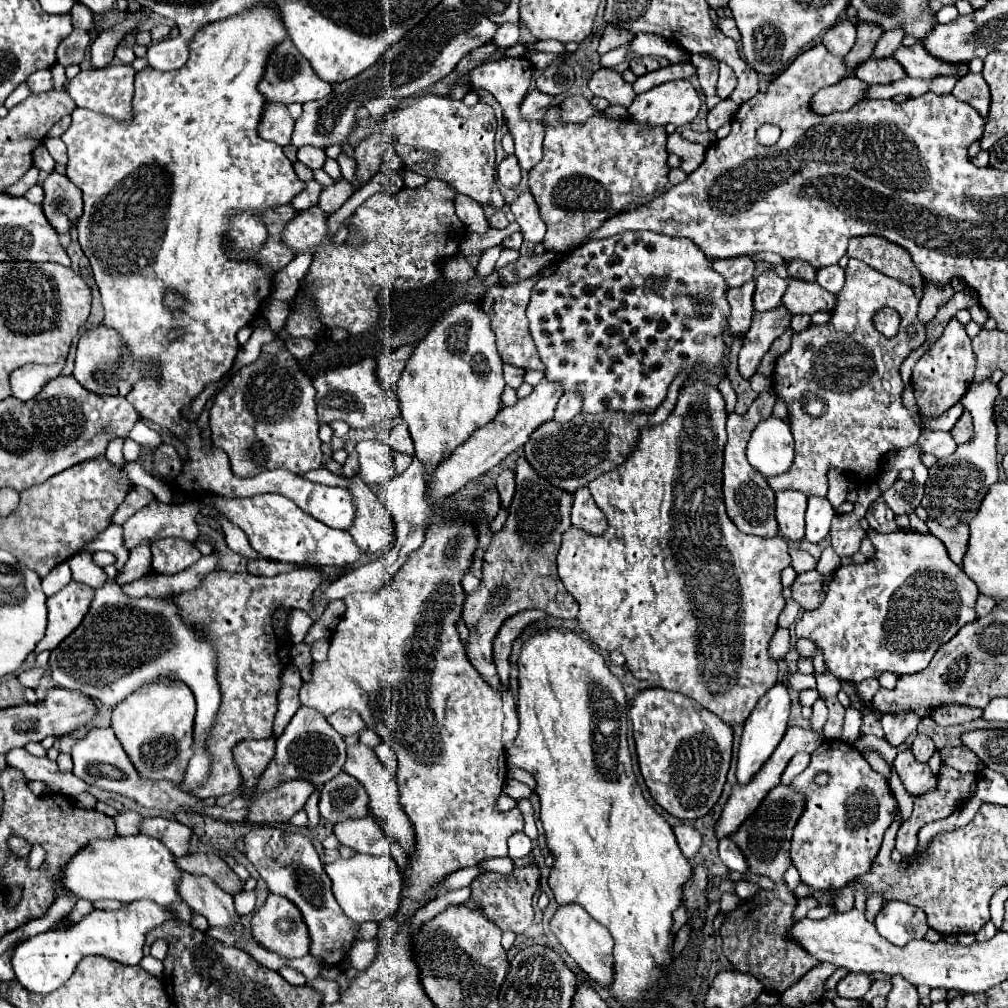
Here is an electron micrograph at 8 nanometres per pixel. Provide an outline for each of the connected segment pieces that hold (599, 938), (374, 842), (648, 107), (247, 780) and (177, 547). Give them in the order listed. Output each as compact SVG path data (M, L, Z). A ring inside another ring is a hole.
M573 903L559 905L553 919L551 919L551 931L561 941L561 945L571 955L571 959L599 987L607 987L613 981L613 953L611 953L613 951L613 939L603 925L599 925L597 921L593 921L593 917L589 917L585 913L585 909L581 909L579 905L573 905Z
M373 817L337 823L333 833L341 845L347 845L355 849L357 853L367 853L367 855L377 855L377 857L389 853L391 839Z
M671 81L657 85L635 97L627 113L653 127L673 123L677 127L689 125L701 109L701 97L689 81Z
M273 737L265 741L243 741L237 745L237 749L233 749L235 763L241 769L241 777L243 777L241 793L247 793L257 783L257 779L273 759L273 755L275 755Z
M179 537L153 541L151 553L153 553L153 571L159 575L181 573L183 569L191 567L201 559L201 553L195 547L195 543Z

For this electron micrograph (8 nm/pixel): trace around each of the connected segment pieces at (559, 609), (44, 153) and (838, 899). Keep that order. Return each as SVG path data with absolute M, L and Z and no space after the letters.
M525 459L517 461L515 473L517 493L509 505L509 517L503 529L493 535L493 541L485 551L479 589L467 595L463 605L463 621L471 631L469 645L465 647L467 657L495 691L499 691L499 677L493 665L493 637L497 637L501 625L509 617L527 609L541 609L547 615L561 619L577 617L577 601L561 583L555 561L561 547L561 537L571 527L569 513L573 495L541 479Z
M39 145L35 151L33 151L33 165L45 173L51 173L53 167L55 167L55 161L51 159L49 151L45 145Z
M845 886L843 891L838 891L838 894L832 894L833 904L838 912L850 911L854 906L854 887Z

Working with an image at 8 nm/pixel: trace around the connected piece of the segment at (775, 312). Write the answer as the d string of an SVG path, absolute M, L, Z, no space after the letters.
M779 305L777 309L767 309L765 313L755 313L753 315L753 323L751 329L745 335L745 343L743 349L739 353L739 373L743 377L751 377L763 355L769 351L771 343L781 337L781 333L785 333L785 329L789 329L791 323L791 313L789 309L785 309L785 305Z

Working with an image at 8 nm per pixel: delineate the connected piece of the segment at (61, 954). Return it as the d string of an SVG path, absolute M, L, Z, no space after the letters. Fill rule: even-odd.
M133 901L125 909L119 911L99 911L85 915L77 925L69 931L45 931L39 933L13 949L11 965L19 983L33 993L51 993L59 989L75 971L75 965L83 955L103 955L123 965L137 965L143 959L145 933L159 923L175 919L183 924L191 923L191 909L185 901L171 908L159 907L153 901Z

